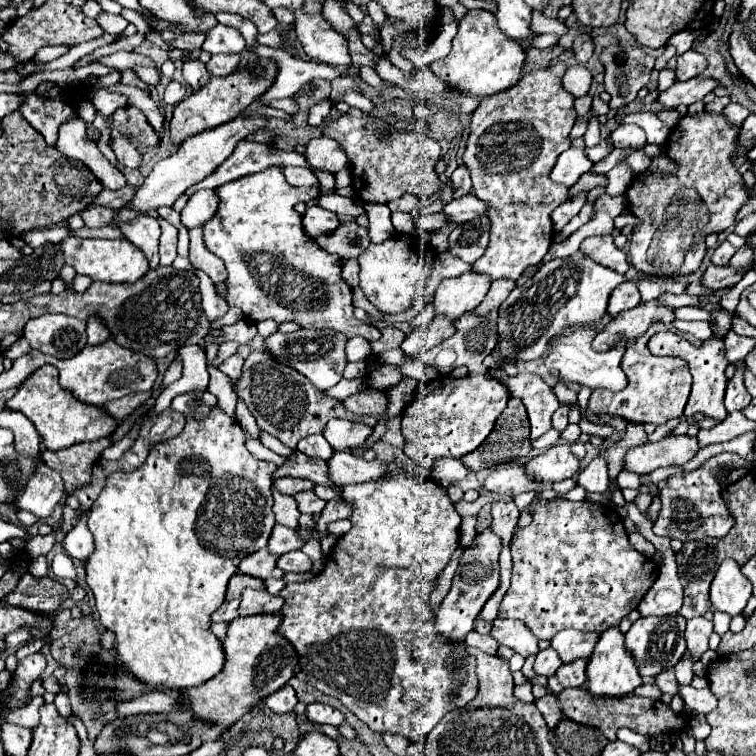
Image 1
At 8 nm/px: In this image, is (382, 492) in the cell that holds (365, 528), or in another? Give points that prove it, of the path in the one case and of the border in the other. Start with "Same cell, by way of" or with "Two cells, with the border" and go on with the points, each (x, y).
Same cell, by way of (384, 513)

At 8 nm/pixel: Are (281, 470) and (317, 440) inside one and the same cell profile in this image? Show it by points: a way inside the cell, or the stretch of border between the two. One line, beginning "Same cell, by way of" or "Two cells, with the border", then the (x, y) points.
Two cells, with the border (296, 450), (303, 451), (306, 455), (309, 455), (310, 457), (320, 458), (326, 461)

